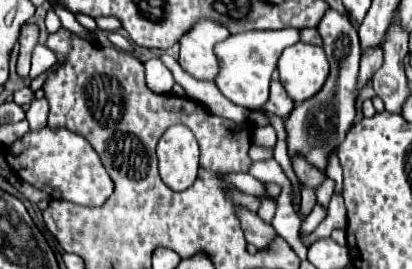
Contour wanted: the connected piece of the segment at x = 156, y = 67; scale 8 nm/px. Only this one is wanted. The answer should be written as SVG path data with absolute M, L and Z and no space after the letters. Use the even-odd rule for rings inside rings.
M159 59L145 61L145 79L155 93L171 93L171 87L175 85L171 71Z

